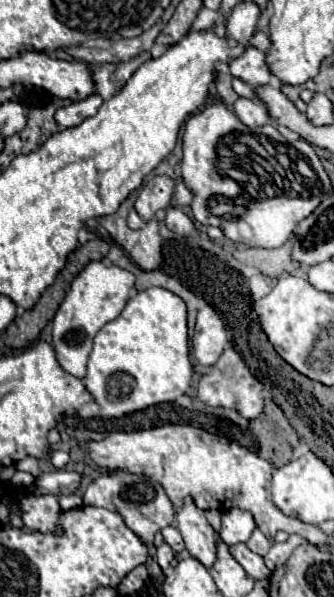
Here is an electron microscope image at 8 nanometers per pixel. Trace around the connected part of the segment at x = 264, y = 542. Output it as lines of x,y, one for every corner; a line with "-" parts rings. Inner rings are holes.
256,529
254,533
252,533
252,537
246,541
246,545
252,549
252,551
256,551
258,555
266,555
268,553
268,549
270,549
270,541
264,537
264,533
260,531
260,529

